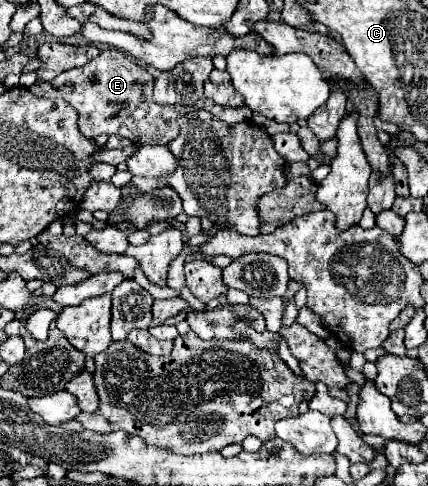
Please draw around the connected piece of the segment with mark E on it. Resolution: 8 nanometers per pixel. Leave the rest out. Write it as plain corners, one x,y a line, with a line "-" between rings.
102,49
102,53
84,67
68,69
48,83
36,81
30,91
36,97
66,99
80,115
80,133
88,139
98,135
118,135
140,145
168,145
178,135
176,119
182,107
160,107
152,99
154,79
120,49

